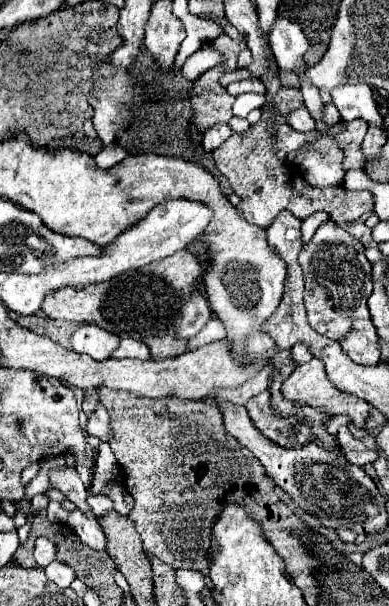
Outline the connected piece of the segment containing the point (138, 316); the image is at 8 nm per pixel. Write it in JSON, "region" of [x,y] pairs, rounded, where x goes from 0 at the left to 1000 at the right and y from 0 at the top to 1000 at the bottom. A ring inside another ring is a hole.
{"region":[[[460,413],[409,432],[388,432],[357,446],[316,449],[296,462],[260,469],[229,469],[219,475],[162,472],[116,488],[105,512],[126,525],[188,528],[188,531],[234,531],[260,541],[301,551],[306,558],[347,558],[383,571],[393,591],[440,591],[481,578],[481,561],[465,561],[455,551],[465,505],[481,488],[506,479],[506,465],[522,452],[512,429],[481,413]]]}

